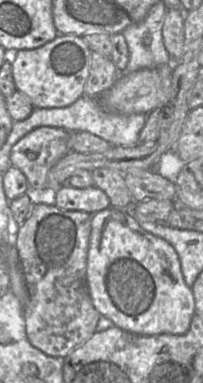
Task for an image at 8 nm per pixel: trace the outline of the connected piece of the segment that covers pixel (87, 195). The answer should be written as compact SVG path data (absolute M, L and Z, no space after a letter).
M61 185L55 191L54 205L62 209L85 211L93 214L111 207L108 195L95 186L76 188Z

